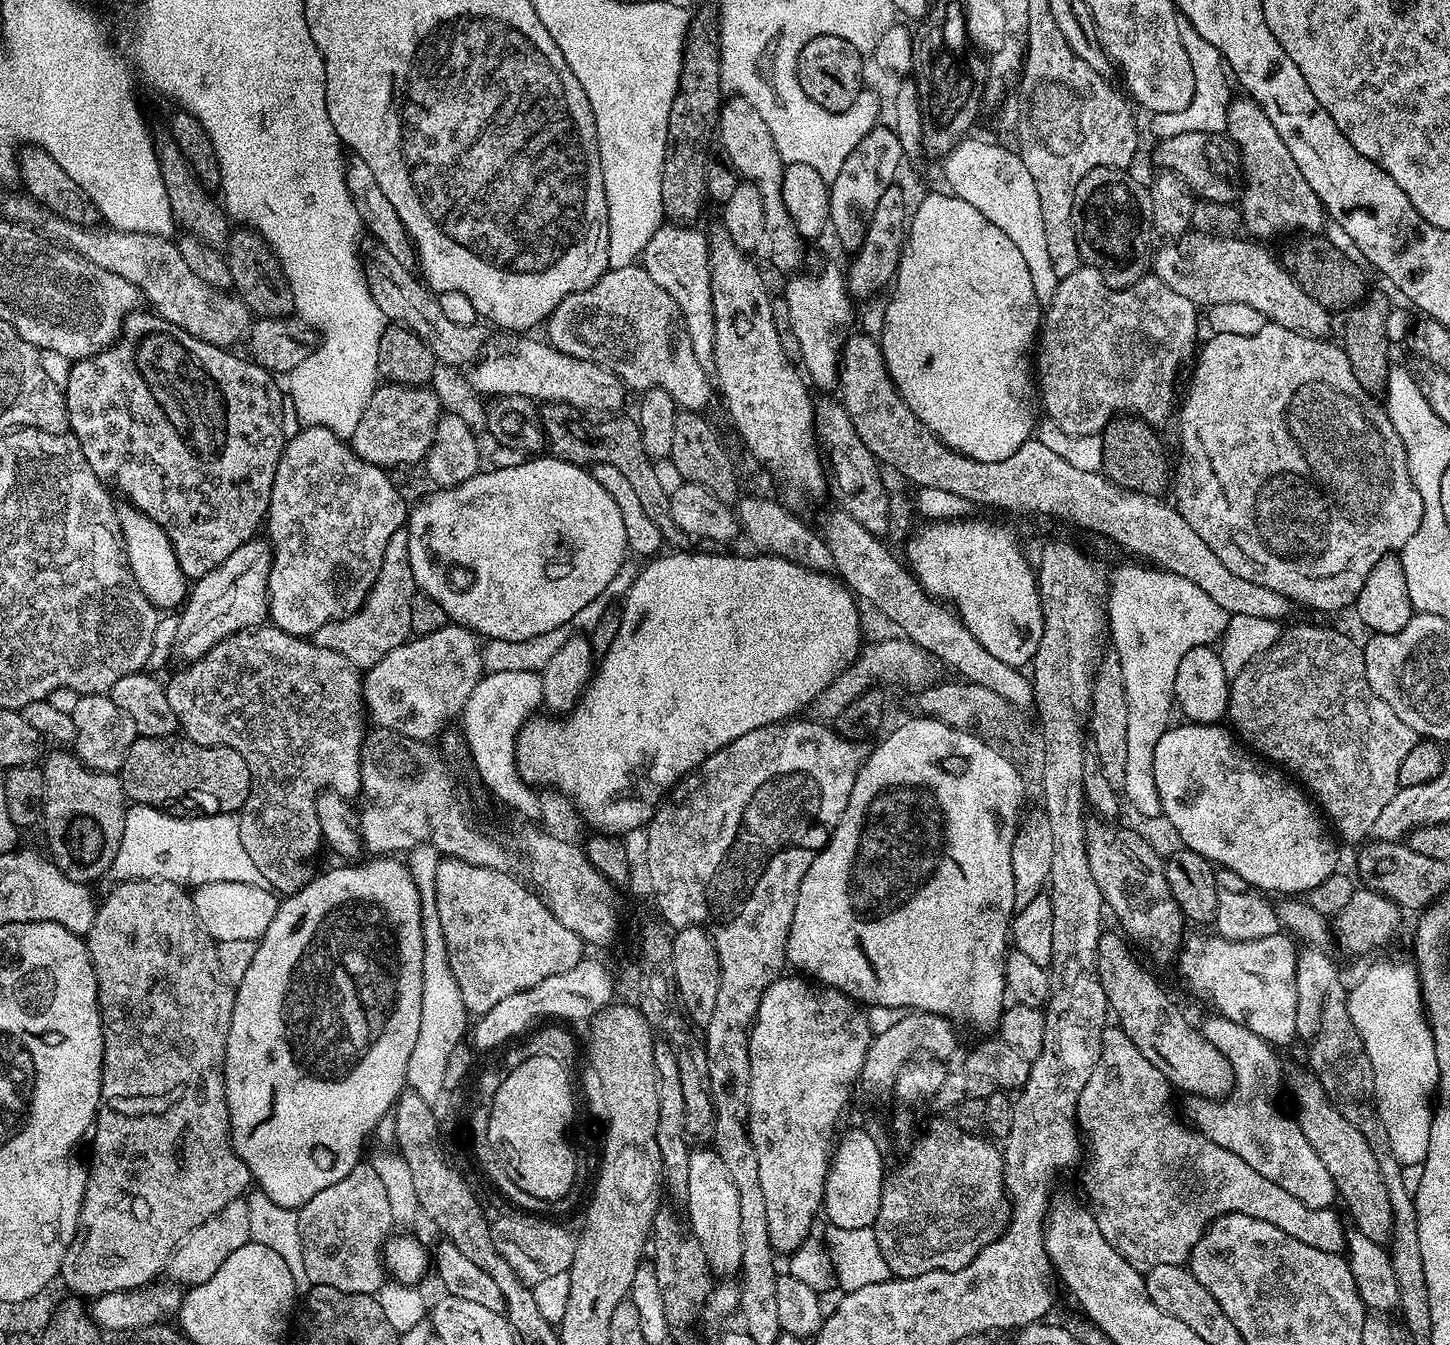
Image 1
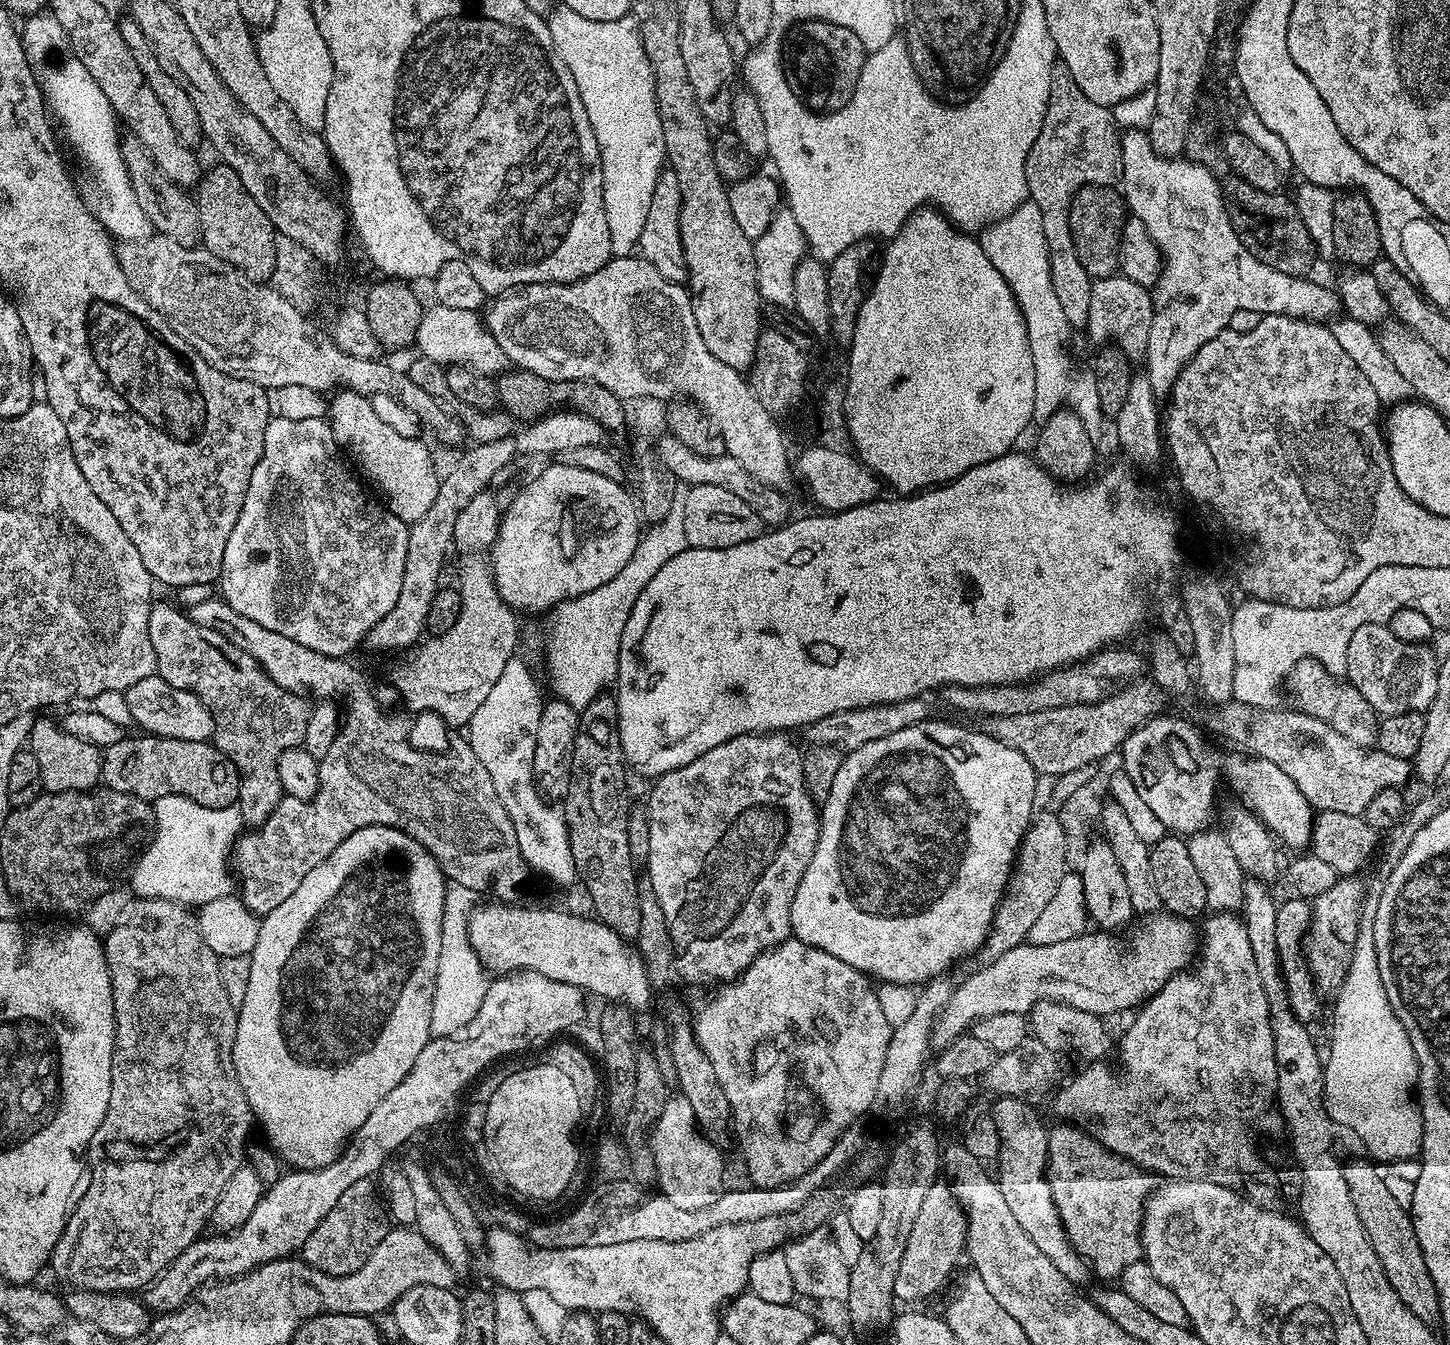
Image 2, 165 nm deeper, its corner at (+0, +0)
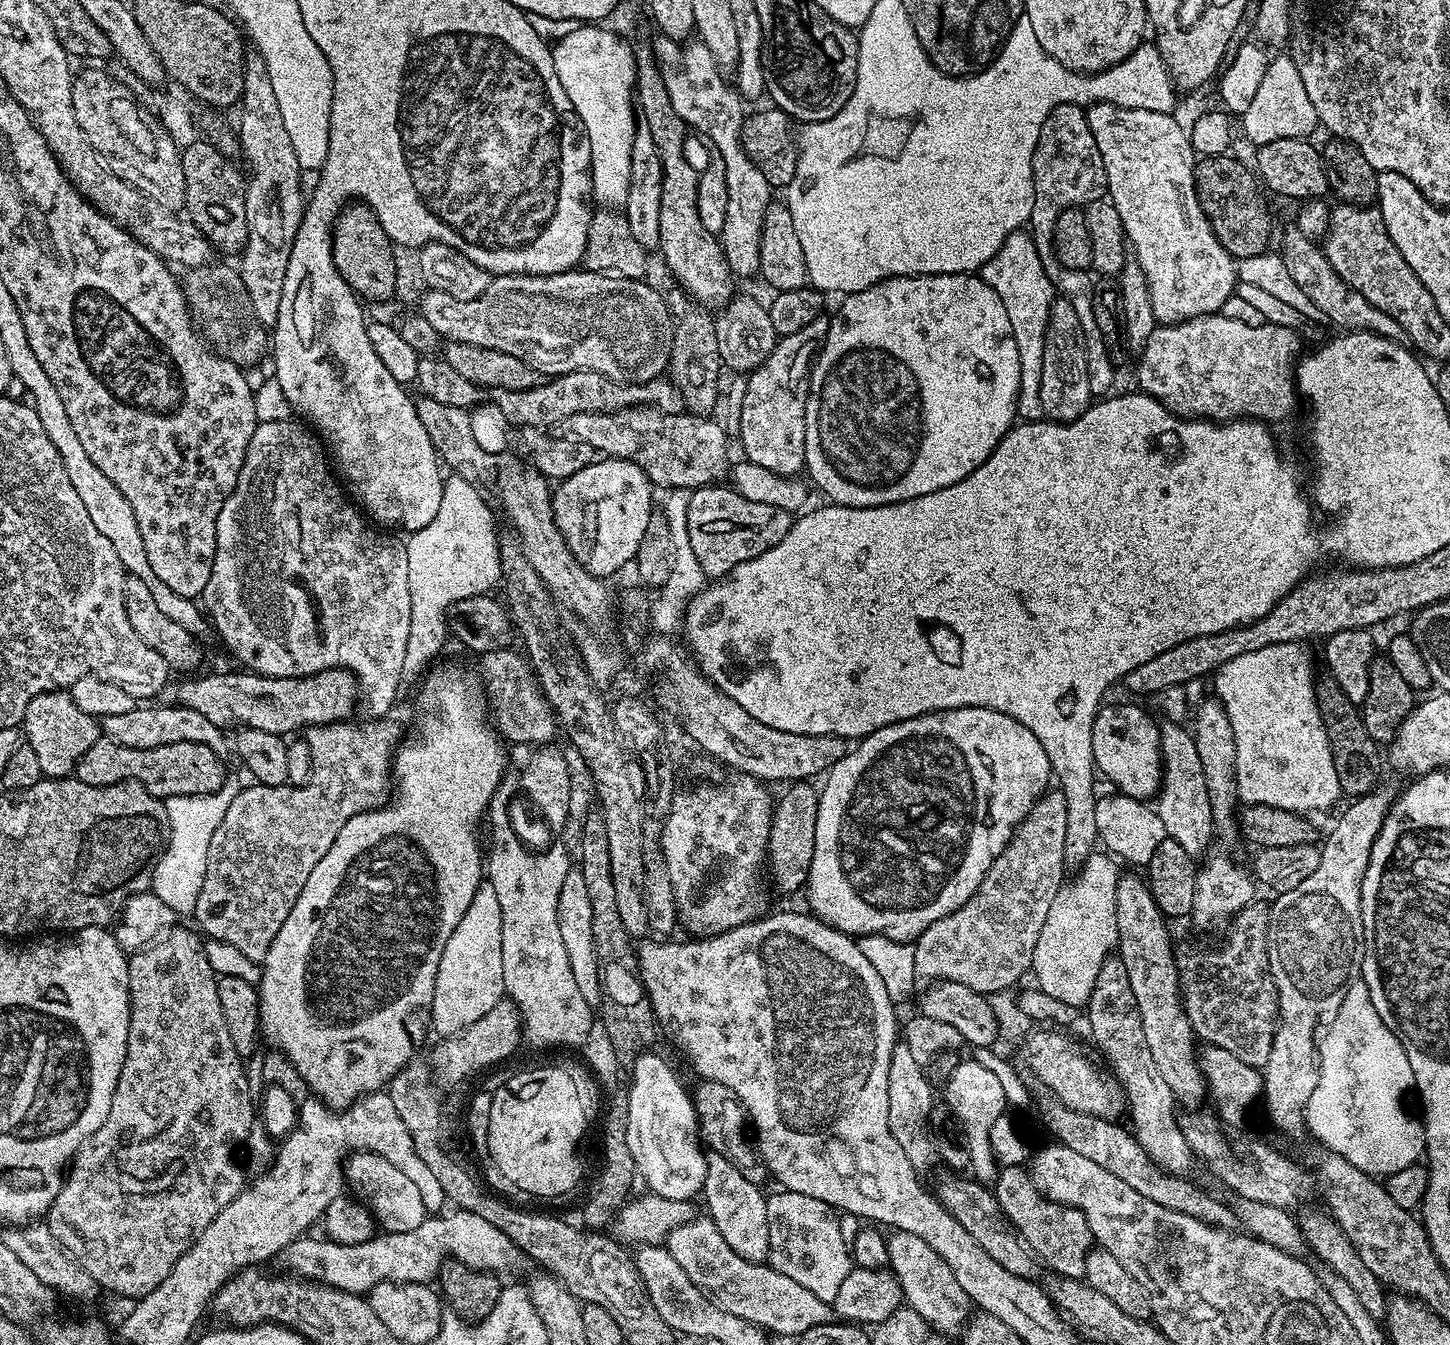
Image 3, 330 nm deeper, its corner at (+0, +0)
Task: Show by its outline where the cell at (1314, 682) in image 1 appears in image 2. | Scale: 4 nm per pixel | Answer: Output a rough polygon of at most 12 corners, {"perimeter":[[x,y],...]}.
{"perimeter":[[1316,660],[1290,670],[1297,709],[1355,744],[1375,741],[1378,713]]}

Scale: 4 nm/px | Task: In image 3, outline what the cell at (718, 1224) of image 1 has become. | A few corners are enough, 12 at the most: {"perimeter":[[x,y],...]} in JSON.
{"perimeter":[[652,1050],[631,1061],[626,1145],[651,1195],[701,1195],[696,1105]]}

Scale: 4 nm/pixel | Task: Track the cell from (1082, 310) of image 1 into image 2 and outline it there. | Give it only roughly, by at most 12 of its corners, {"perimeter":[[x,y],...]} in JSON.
{"perimeter":[[1123,274],[1093,279],[1086,333],[1147,353],[1152,294]]}

